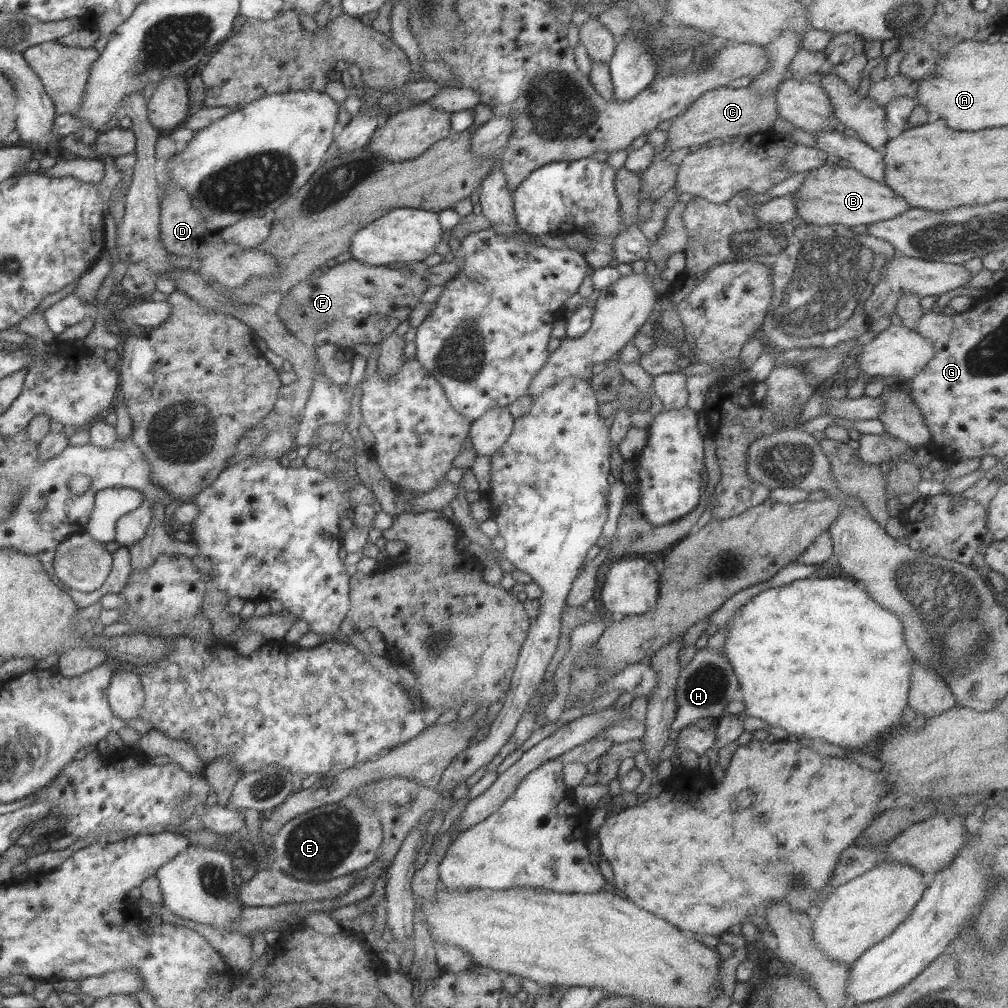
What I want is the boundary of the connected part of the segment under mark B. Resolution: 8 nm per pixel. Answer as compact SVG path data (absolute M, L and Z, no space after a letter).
M821 164L817 168L805 171L807 177L803 179L801 185L793 192L796 196L796 217L803 218L805 223L814 225L843 225L846 227L854 227L858 224L871 224L871 222L879 222L879 220L887 220L906 212L910 207L907 202L887 185L880 181L874 181L860 172L857 172L850 166L839 167L836 164Z

